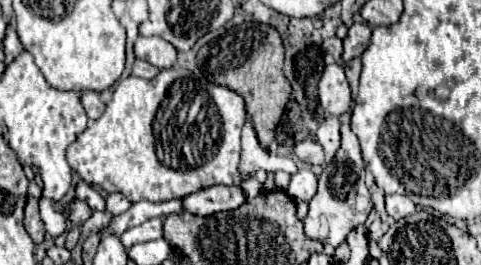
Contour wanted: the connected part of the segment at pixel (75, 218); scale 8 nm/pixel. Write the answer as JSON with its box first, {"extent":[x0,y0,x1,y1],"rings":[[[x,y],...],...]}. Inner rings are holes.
{"extent":[70,198,92,226],"rings":[[[76,198],[72,200],[72,204],[70,204],[70,222],[72,222],[74,226],[86,222],[86,220],[90,218],[90,214],[92,214],[92,210],[90,210],[90,206],[88,206],[86,202],[76,200]]]}

